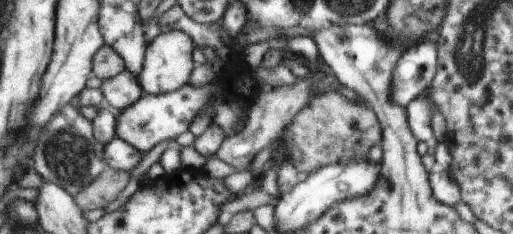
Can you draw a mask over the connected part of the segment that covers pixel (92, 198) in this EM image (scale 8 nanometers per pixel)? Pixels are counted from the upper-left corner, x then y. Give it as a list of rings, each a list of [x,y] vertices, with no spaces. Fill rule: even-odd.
[[[110,169],[104,177],[90,184],[84,191],[80,197],[81,206],[87,212],[103,209],[112,196],[117,197],[129,186],[131,178],[133,178],[131,172]]]

